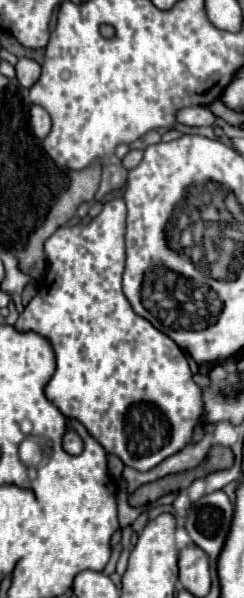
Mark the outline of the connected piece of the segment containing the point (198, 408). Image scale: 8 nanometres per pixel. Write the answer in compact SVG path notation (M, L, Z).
M112 199L108 201L102 211L96 215L96 219L92 219L90 223L78 223L78 225L64 225L60 227L44 245L44 251L48 255L48 271L46 271L46 285L48 291L46 295L36 295L20 313L18 321L16 321L16 329L18 331L34 331L38 335L44 335L52 341L54 351L56 351L56 373L52 375L52 379L46 385L46 397L68 417L68 419L78 419L86 425L86 429L90 431L90 435L112 455L118 455L122 459L124 465L138 469L138 471L150 471L152 467L156 467L160 461L164 461L166 457L182 451L190 441L192 441L192 433L194 427L198 425L200 417L204 415L204 403L202 403L202 389L194 383L192 379L192 371L190 365L184 357L184 353L180 353L180 347L164 333L160 333L156 327L152 327L150 321L146 321L144 317L136 315L132 305L128 303L126 295L122 293L122 273L124 273L124 261L126 261L126 247L124 247L124 229L126 229L126 205L122 199Z

